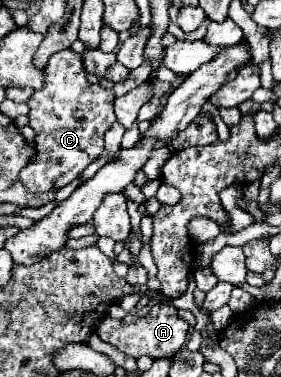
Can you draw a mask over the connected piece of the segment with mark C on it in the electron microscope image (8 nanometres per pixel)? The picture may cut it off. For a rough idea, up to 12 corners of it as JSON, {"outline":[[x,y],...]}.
{"outline":[[55,53],[31,95],[29,193],[61,189],[103,153],[113,91]]}

